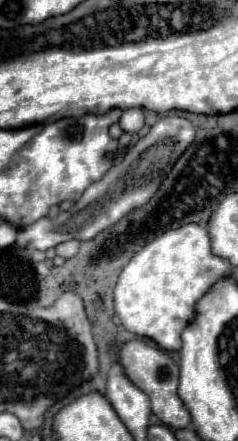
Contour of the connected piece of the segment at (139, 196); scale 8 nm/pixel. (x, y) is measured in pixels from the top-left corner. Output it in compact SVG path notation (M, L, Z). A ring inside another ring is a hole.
M166 116L166 118L158 120L150 128L150 132L144 138L140 138L124 154L124 158L118 160L108 170L108 174L102 180L92 184L70 210L60 212L56 218L44 216L38 222L20 228L16 246L26 248L26 250L32 250L32 248L34 250L48 250L48 248L58 246L66 240L94 238L98 232L116 224L122 216L126 216L134 208L140 208L142 204L146 204L154 196L154 192L158 190L164 176L172 170L174 162L180 158L180 154L186 150L186 146L192 140L194 140L194 126L186 118Z

